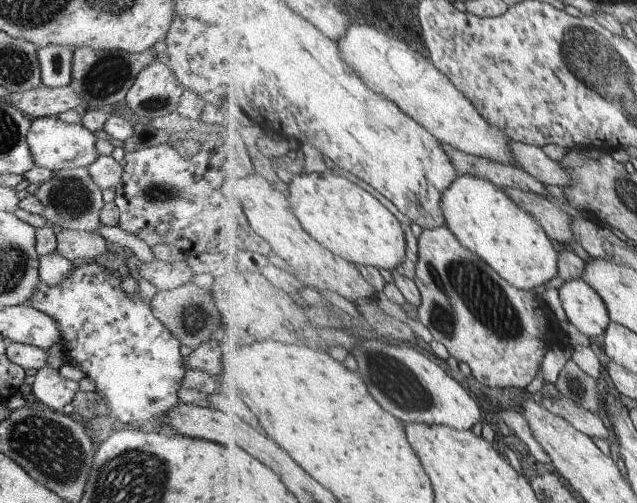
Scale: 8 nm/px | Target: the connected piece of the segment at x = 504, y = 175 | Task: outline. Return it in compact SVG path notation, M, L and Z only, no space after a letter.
M442 144L459 175L474 175L489 180L502 189L515 188L542 196L548 194L543 182L516 165L504 164L494 159L468 154L452 145Z

